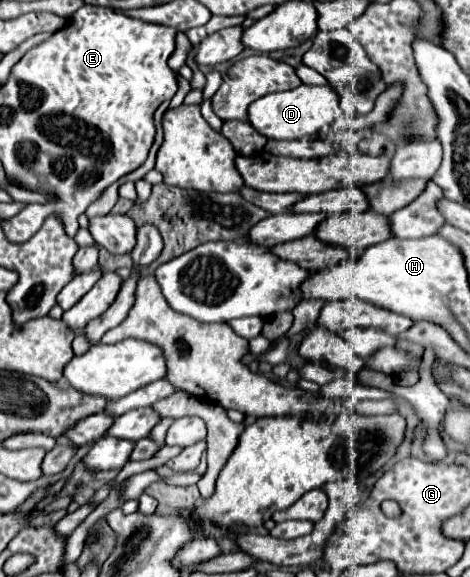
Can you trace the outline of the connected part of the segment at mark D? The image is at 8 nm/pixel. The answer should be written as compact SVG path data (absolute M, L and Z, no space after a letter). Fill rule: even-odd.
M299 85L291 91L277 91L253 101L247 109L249 123L257 129L257 133L265 135L267 139L301 139L317 133L325 123L333 123L341 115L339 97L329 87L311 87Z

